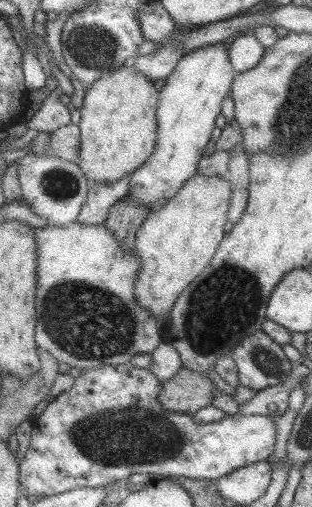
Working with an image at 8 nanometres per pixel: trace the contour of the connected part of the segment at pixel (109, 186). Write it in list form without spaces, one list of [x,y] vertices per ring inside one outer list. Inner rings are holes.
[[[129,175],[111,183],[88,183],[85,202],[79,209],[76,221],[82,225],[103,224],[109,207],[127,193]]]

